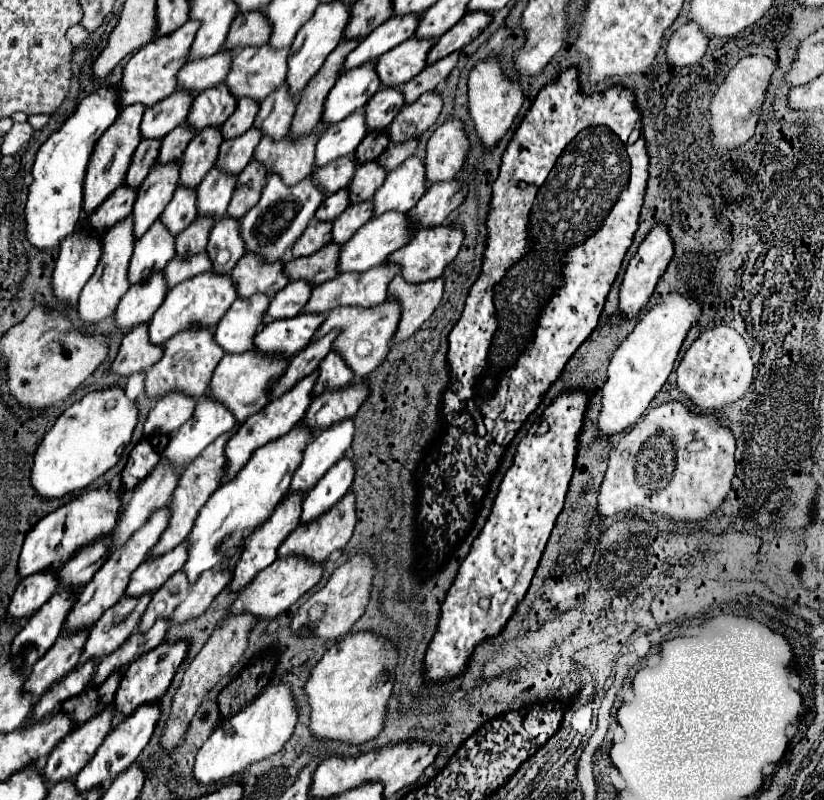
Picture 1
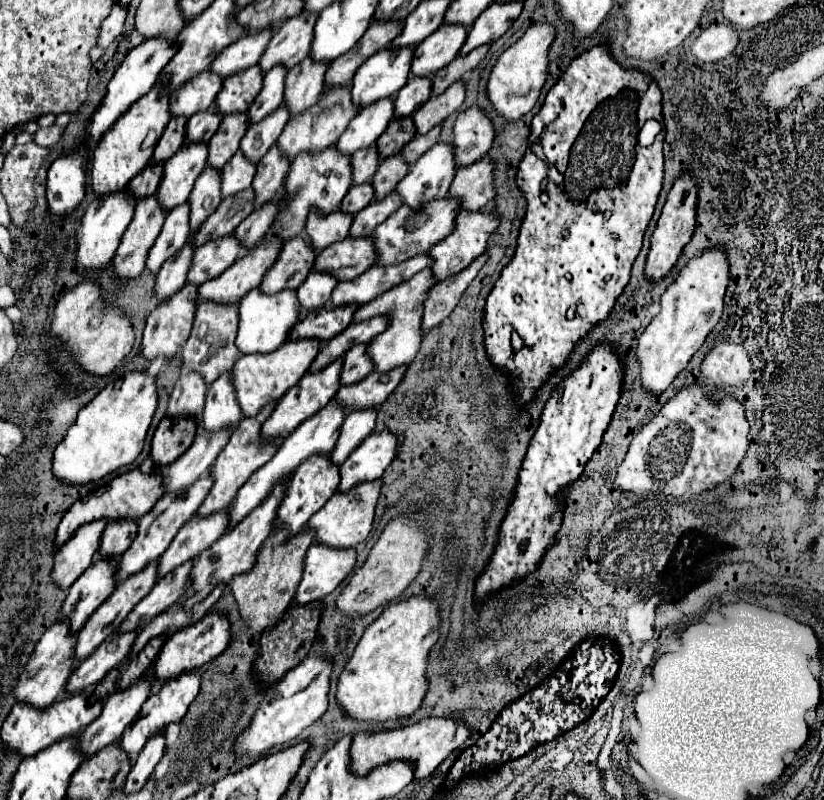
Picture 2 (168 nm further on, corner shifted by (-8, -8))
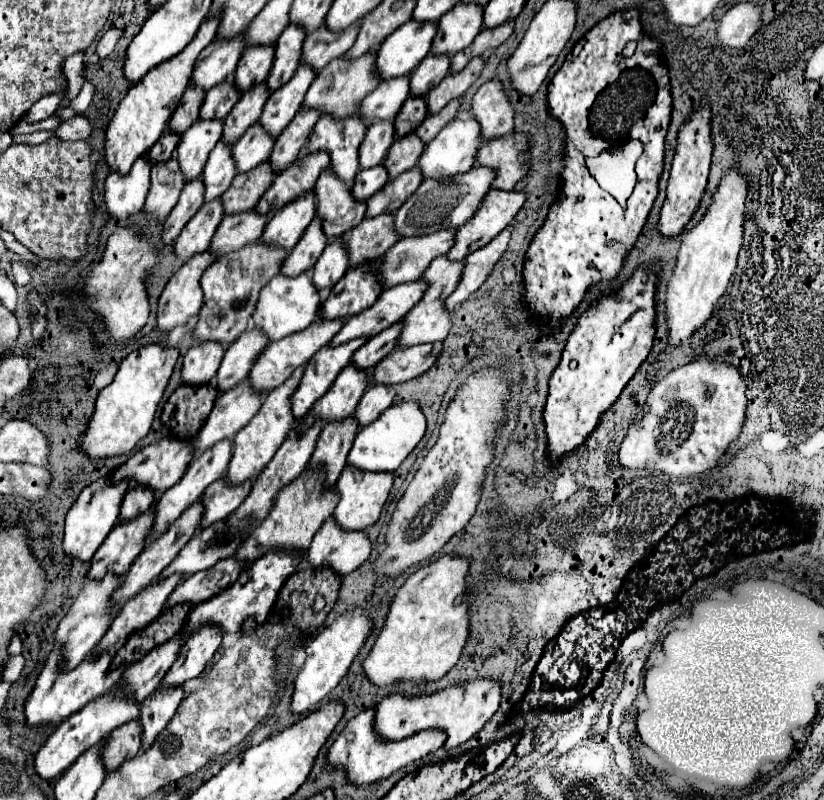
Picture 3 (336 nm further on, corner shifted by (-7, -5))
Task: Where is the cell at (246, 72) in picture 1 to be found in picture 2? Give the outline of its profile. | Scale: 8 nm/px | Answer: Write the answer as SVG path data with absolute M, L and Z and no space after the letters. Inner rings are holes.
M299 13L289 23L285 23L281 31L275 31L257 63L261 73L267 73L277 65L283 65L287 71L299 65L301 59L309 55L315 21L317 15L313 15L313 19L305 19L305 15Z

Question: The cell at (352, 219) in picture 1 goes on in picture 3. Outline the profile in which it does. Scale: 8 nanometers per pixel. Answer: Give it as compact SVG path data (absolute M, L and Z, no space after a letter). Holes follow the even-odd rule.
M418 166L402 172L400 176L396 176L394 180L390 180L380 192L376 192L372 198L366 200L368 204L368 212L366 216L378 216L378 214L394 214L414 192L416 188L422 184L424 176L420 172Z

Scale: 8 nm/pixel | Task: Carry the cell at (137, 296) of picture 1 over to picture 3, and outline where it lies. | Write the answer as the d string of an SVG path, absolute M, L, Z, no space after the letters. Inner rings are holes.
M220 198L206 202L192 216L192 220L184 226L182 234L176 238L174 250L180 258L180 262L186 262L196 252L204 252L210 248L212 236L214 236L218 224L222 222L222 218L224 218L224 206L222 206Z

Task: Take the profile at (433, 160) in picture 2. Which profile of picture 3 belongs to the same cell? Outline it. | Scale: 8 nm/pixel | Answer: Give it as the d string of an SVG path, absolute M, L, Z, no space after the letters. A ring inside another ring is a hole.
M454 118L450 124L442 128L442 132L438 132L438 136L432 142L426 144L426 150L418 162L418 168L424 172L424 178L436 178L436 180L468 172L476 164L480 146L482 146L482 134L480 134L478 120L476 118L470 118L470 120Z

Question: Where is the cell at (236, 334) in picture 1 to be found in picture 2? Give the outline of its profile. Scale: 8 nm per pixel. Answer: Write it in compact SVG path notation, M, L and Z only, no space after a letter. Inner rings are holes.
M259 289L249 291L239 303L239 331L235 345L241 353L271 353L287 339L289 329L299 321L301 307L297 307L295 291L281 291L277 295L261 295Z

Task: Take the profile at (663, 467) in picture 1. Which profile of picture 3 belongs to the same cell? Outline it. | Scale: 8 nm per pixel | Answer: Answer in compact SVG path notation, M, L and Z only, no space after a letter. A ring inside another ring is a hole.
M698 356L690 364L670 370L660 382L650 390L642 416L632 422L626 438L620 446L620 464L626 468L654 470L710 470L718 464L720 456L726 452L728 444L738 438L744 418L746 418L746 382L742 380L736 366L712 360L708 356Z

